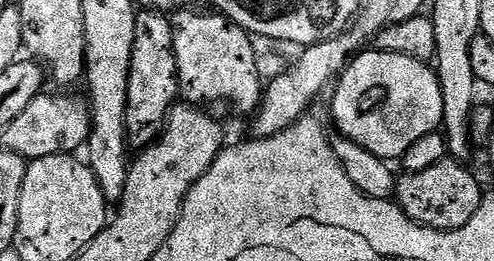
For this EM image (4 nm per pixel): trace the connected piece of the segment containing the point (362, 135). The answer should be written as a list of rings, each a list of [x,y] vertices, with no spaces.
[[[365,50],[336,81],[333,118],[338,133],[386,160],[400,159],[414,142],[442,127],[444,98],[438,73],[410,53]]]

